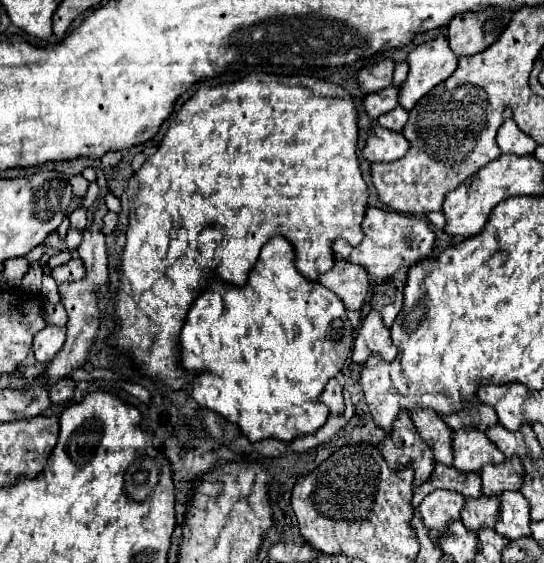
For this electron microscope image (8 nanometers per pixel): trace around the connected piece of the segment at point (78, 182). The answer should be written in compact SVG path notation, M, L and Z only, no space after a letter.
M81 174L71 177L69 181L74 196L84 197L86 195L90 183Z

